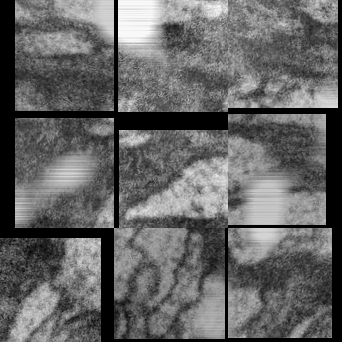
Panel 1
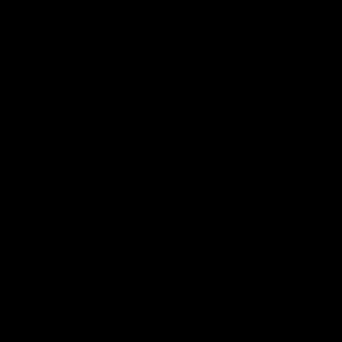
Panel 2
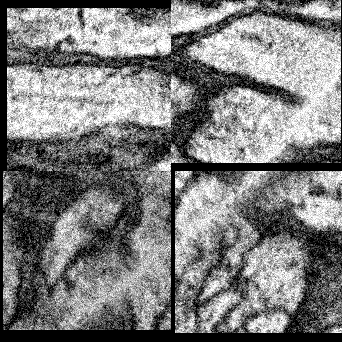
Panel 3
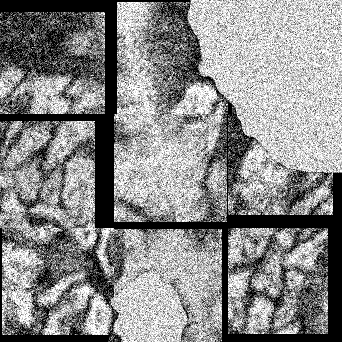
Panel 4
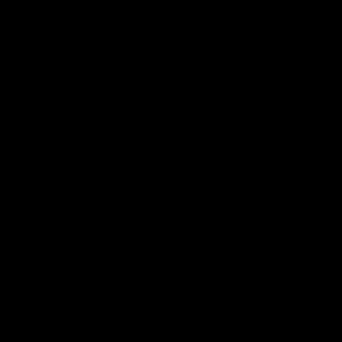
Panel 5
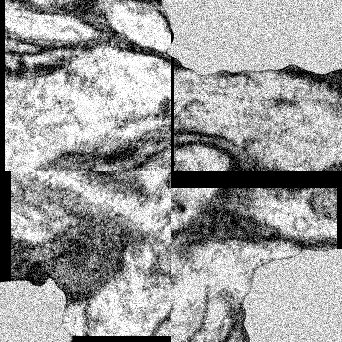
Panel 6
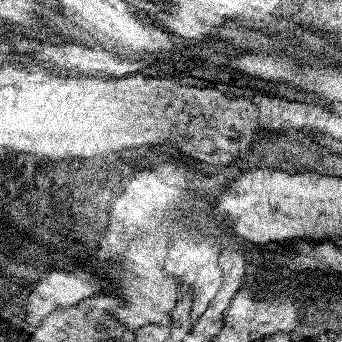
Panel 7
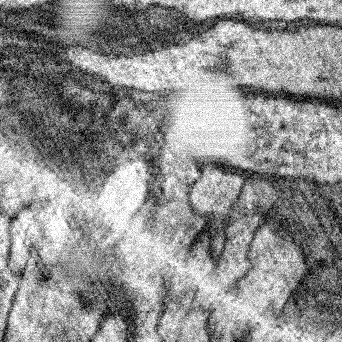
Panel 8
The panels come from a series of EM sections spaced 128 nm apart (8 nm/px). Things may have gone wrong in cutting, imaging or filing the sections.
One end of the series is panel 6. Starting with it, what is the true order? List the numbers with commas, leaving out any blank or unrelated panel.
6, 1, 7, 3, 8, 4

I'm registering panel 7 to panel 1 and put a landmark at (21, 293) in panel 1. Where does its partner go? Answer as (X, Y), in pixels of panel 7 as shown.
(23, 295)

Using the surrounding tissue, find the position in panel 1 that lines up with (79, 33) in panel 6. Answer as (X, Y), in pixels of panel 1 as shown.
(69, 26)

